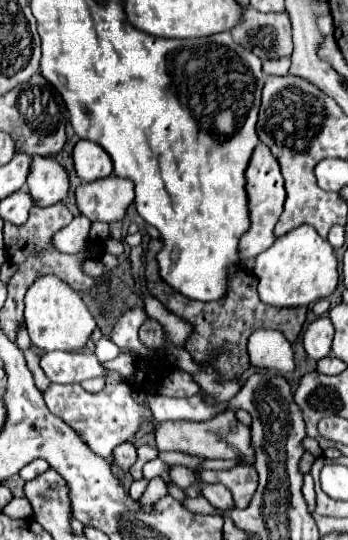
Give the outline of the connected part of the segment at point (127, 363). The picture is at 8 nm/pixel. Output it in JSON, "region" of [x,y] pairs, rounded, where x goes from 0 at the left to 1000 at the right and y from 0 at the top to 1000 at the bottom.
{"region":[[[342,656],[330,667],[307,669],[307,674],[296,674],[296,678],[342,689],[353,700],[382,696],[382,689],[388,689],[388,674],[382,674],[382,663],[371,656]]]}

